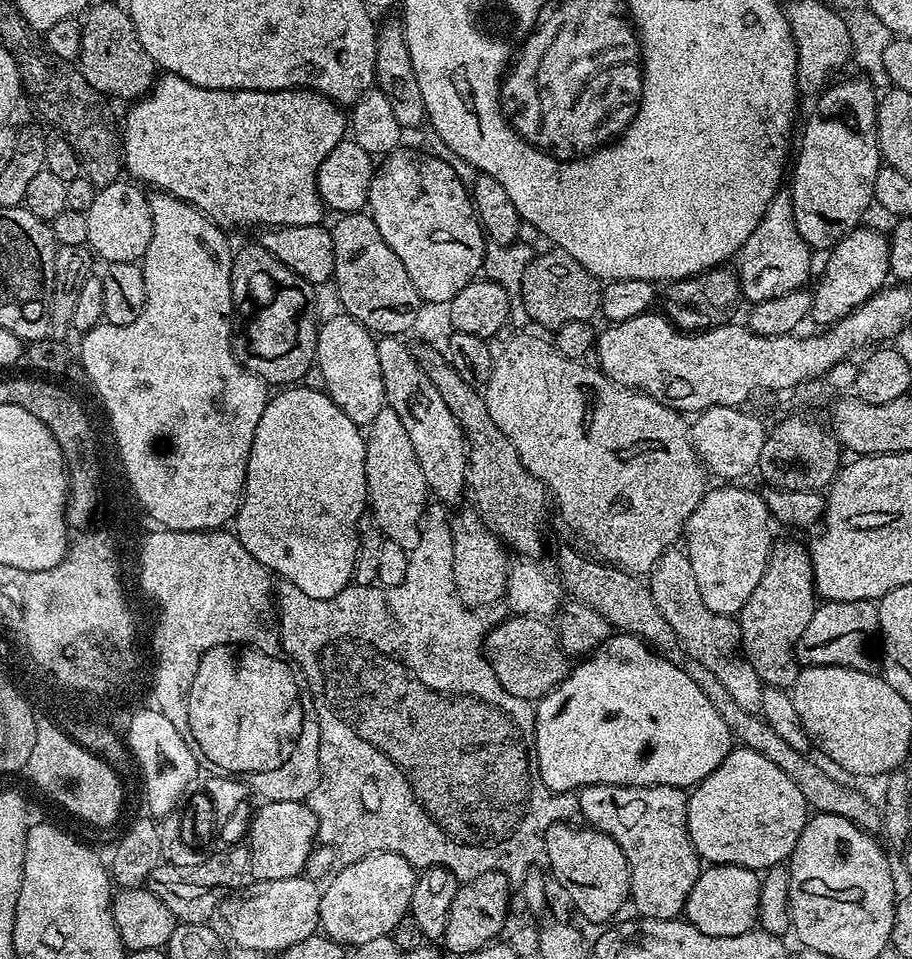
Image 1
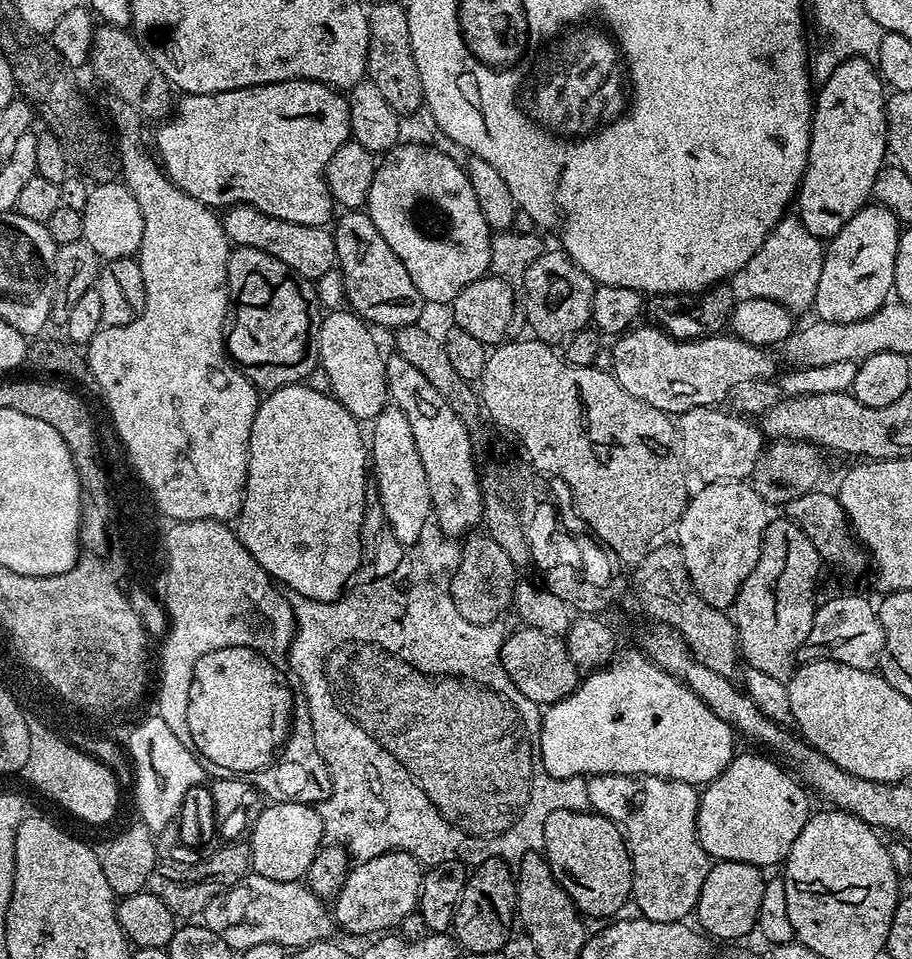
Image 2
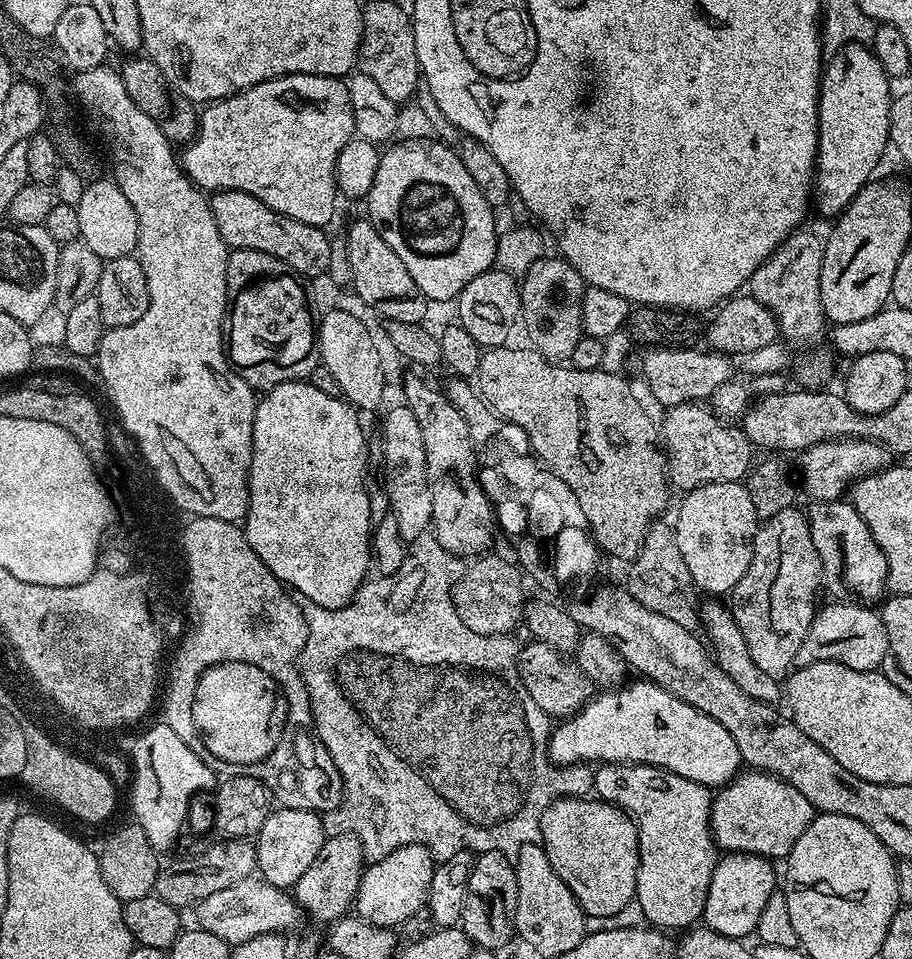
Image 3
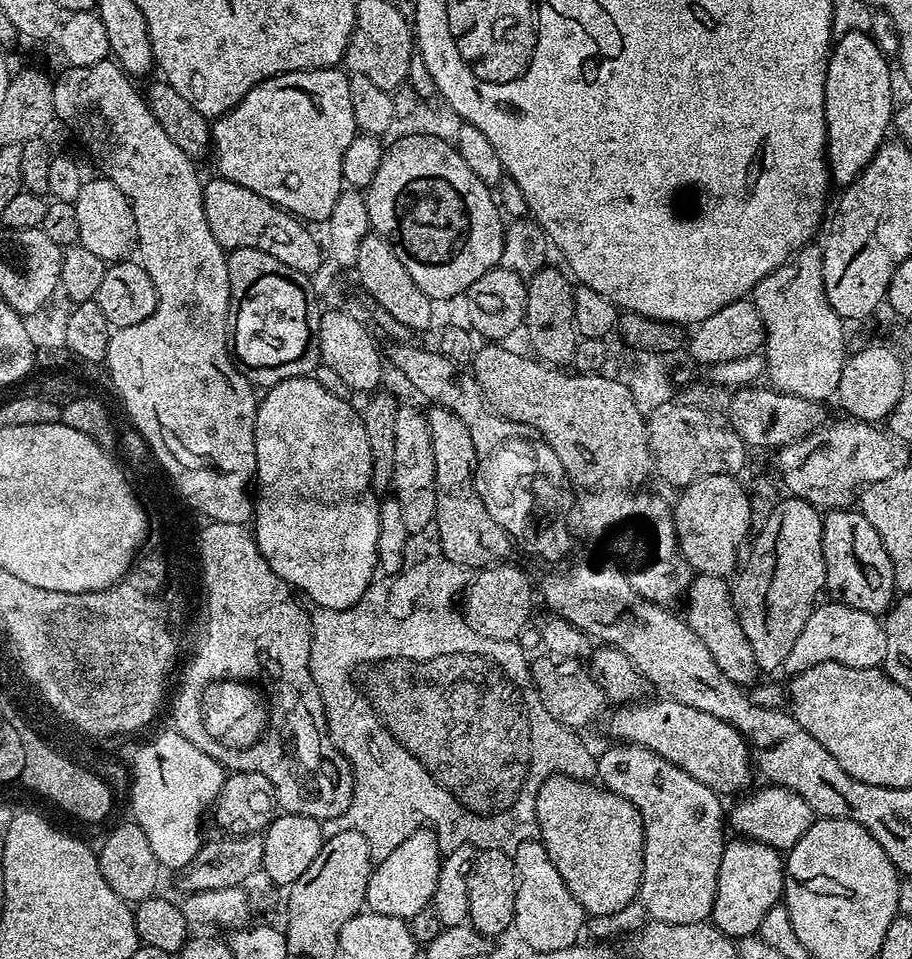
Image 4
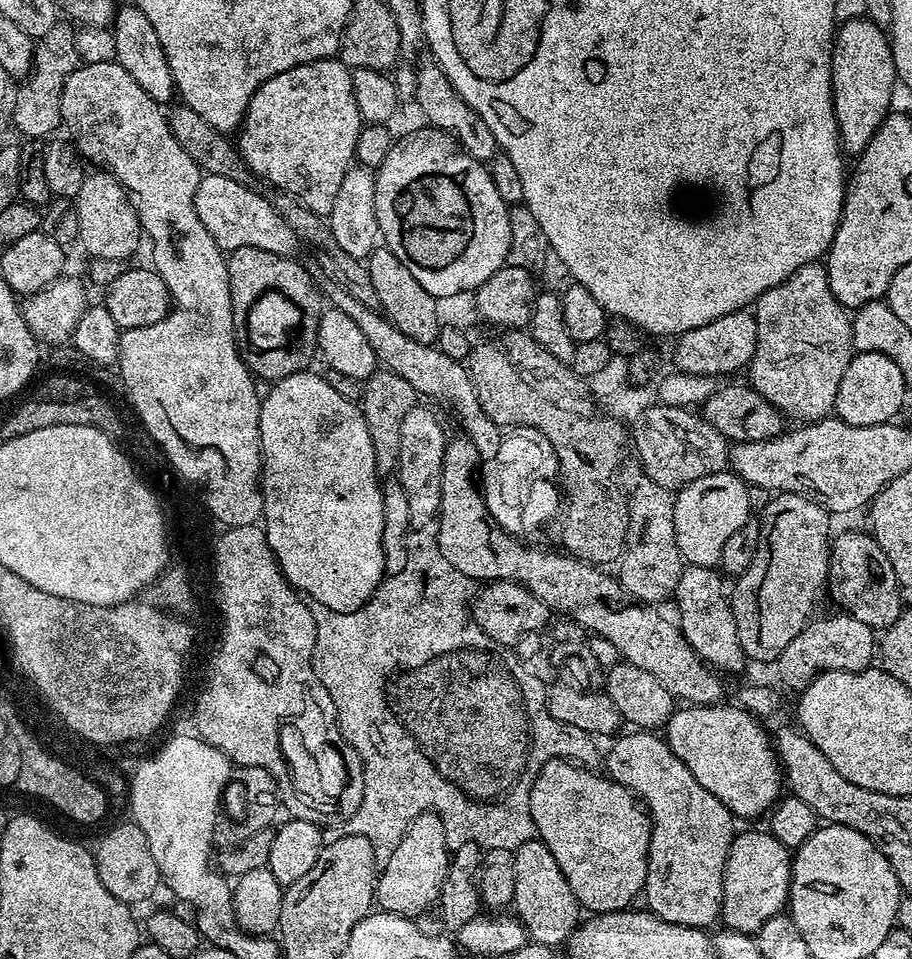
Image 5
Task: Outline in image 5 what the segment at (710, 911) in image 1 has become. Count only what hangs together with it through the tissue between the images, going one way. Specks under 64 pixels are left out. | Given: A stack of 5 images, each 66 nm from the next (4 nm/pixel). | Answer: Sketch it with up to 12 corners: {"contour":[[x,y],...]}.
{"contour":[[771,831],[732,838],[725,929],[754,934],[785,911],[793,853]]}

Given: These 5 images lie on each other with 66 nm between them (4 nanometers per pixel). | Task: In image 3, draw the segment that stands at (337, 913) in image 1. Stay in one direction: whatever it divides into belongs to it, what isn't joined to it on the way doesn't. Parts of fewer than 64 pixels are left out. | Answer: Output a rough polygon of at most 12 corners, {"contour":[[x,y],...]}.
{"contour":[[424,844],[369,863],[355,915],[402,926],[427,905],[433,867]]}

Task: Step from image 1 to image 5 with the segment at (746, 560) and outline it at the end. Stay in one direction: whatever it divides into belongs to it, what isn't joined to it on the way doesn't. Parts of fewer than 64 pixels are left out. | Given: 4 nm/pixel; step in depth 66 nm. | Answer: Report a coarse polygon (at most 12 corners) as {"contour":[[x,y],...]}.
{"contour":[[706,474],[675,493],[689,564],[716,568],[748,522],[749,485]]}

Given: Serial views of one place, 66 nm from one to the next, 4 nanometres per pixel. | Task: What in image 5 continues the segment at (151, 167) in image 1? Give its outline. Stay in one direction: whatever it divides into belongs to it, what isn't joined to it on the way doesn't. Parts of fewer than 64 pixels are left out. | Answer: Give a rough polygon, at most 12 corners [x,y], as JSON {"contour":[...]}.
{"contour":[[338,58],[258,86],[248,169],[327,217],[362,121]]}

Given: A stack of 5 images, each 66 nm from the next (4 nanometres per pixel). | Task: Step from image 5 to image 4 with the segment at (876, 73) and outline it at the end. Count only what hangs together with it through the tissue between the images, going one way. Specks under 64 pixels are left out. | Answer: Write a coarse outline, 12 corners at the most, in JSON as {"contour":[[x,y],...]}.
{"contour":[[867,32],[828,54],[828,174],[847,186],[894,124],[889,57]]}

